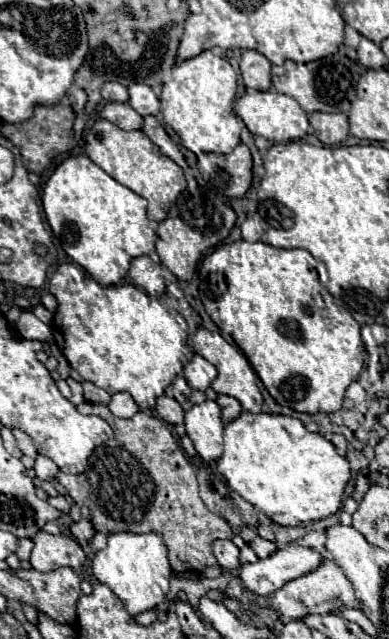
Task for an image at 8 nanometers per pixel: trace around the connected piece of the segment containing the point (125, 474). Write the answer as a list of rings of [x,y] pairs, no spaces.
[[[82,402],[76,406],[82,414],[102,416],[114,430],[112,438],[96,448],[88,460],[84,474],[58,472],[56,480],[80,506],[82,516],[88,518],[98,532],[156,532],[168,546],[170,566],[174,572],[200,572],[206,566],[214,566],[212,542],[218,538],[230,538],[230,524],[212,514],[198,496],[196,470],[180,452],[178,440],[170,426],[156,416],[144,412],[132,418],[116,418],[108,406]]]

